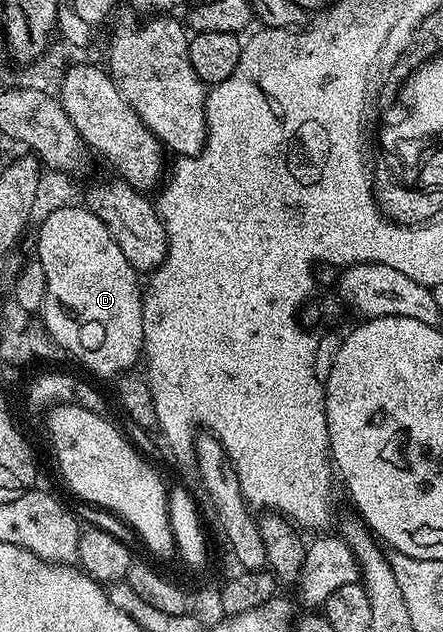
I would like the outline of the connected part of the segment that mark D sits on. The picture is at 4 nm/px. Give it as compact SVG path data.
M83 205L74 207L59 208L56 212L50 212L43 215L40 231L36 234L36 254L35 257L40 262L42 269L45 273L45 294L43 296L42 307L42 321L48 335L59 344L61 351L73 354L82 365L88 370L93 370L100 378L112 378L131 371L132 366L137 361L138 363L142 358L142 351L144 348L144 295L142 293L141 283L136 283L138 279L137 270L131 266L130 261L126 260L126 256L123 255L122 249L115 243L113 236L107 231L106 224L102 222L94 214L94 212L88 210Z

